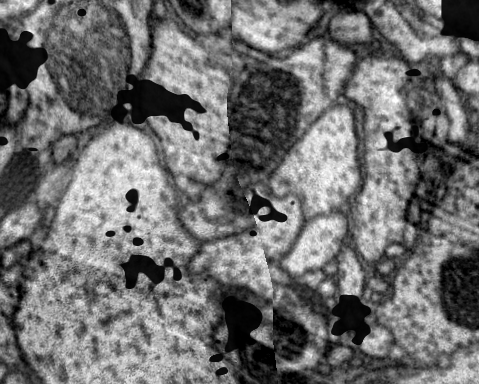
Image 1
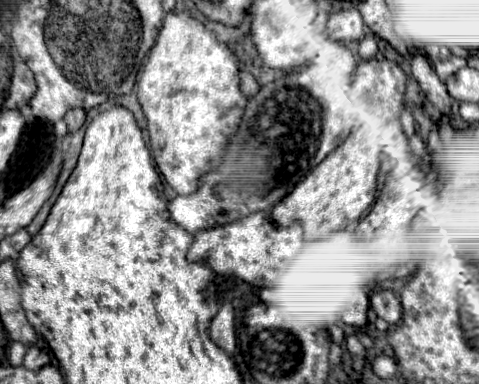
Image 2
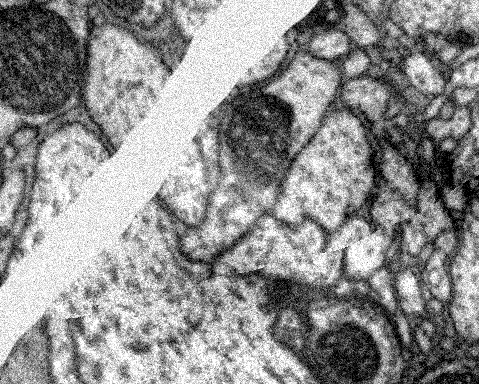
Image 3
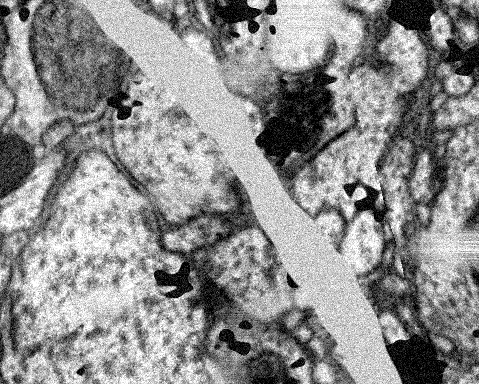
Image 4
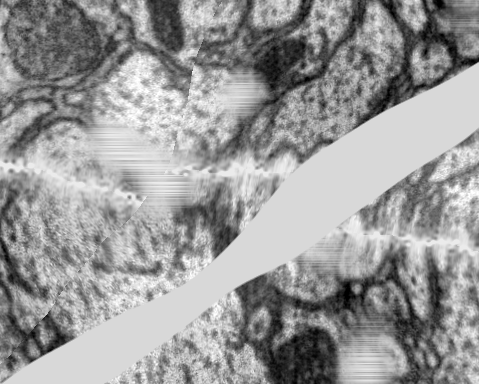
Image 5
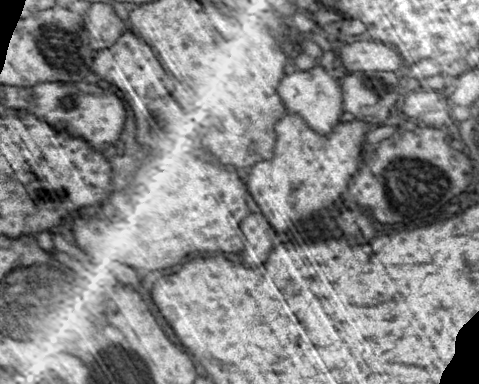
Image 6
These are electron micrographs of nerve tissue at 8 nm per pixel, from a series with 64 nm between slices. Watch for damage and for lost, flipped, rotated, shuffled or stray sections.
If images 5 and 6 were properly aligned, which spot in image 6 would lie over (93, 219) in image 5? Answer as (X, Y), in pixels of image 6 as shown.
(238, 315)

